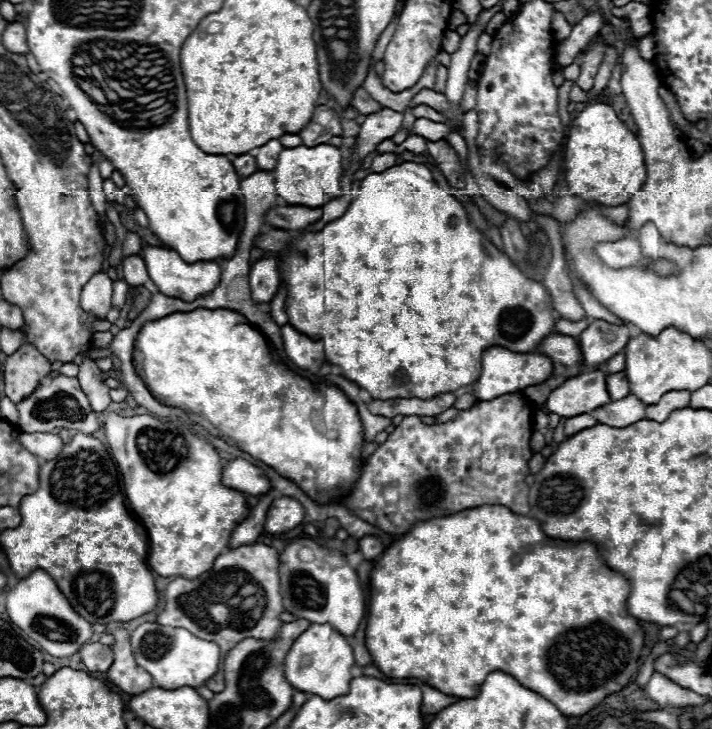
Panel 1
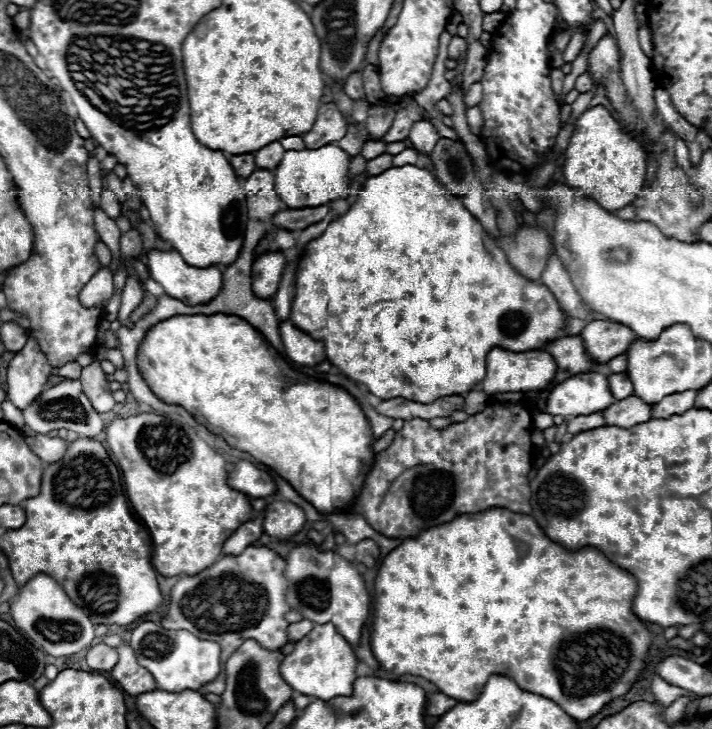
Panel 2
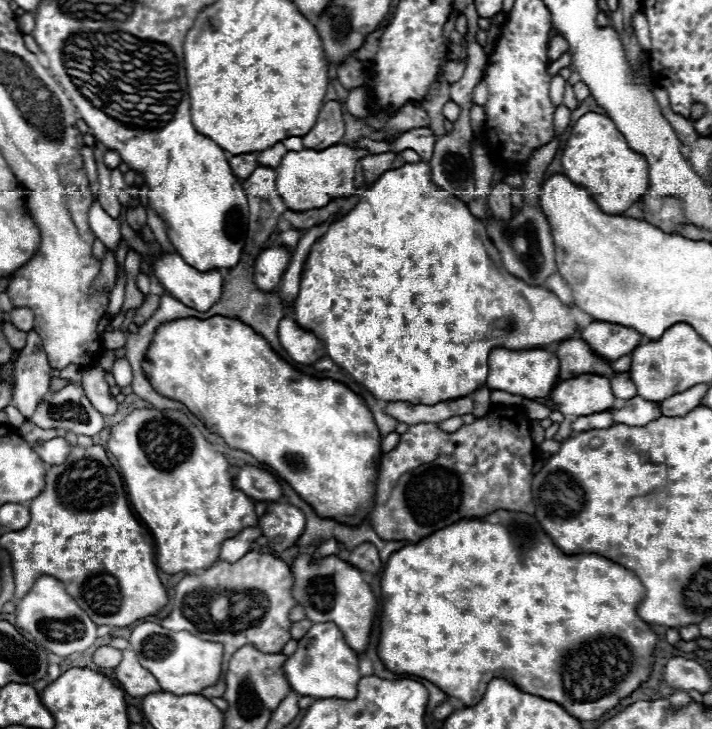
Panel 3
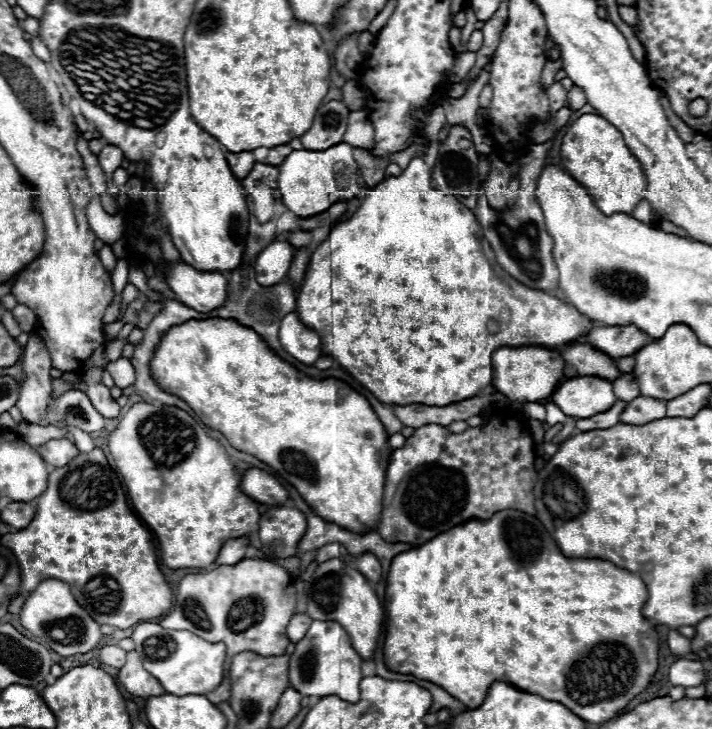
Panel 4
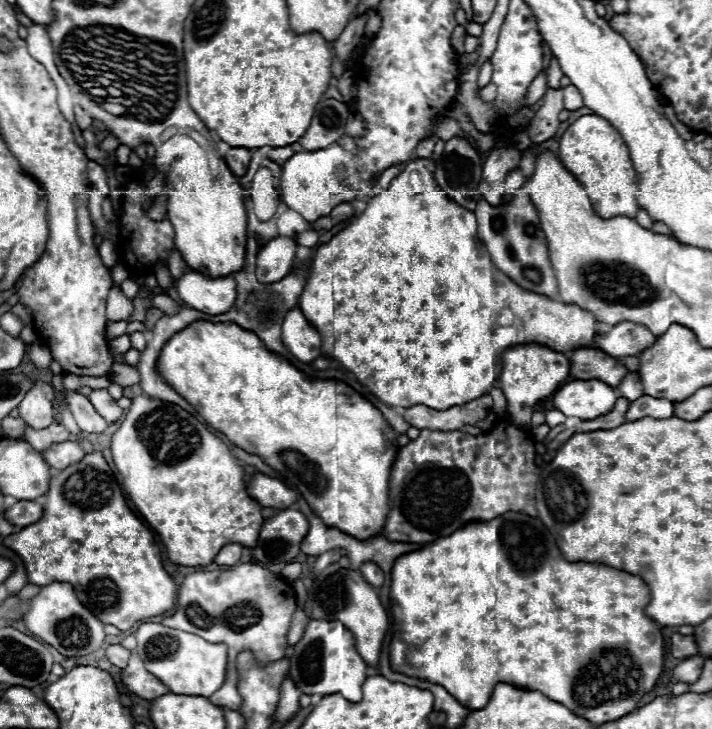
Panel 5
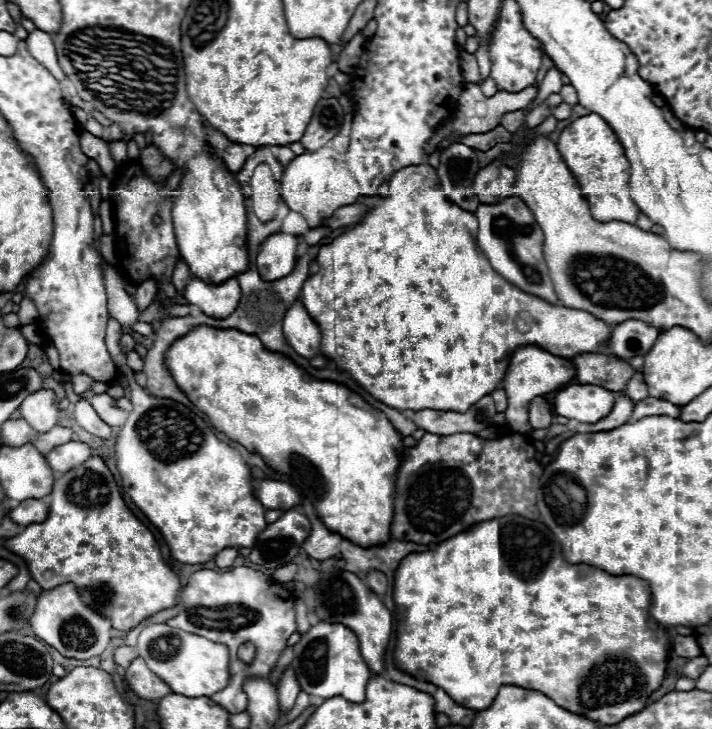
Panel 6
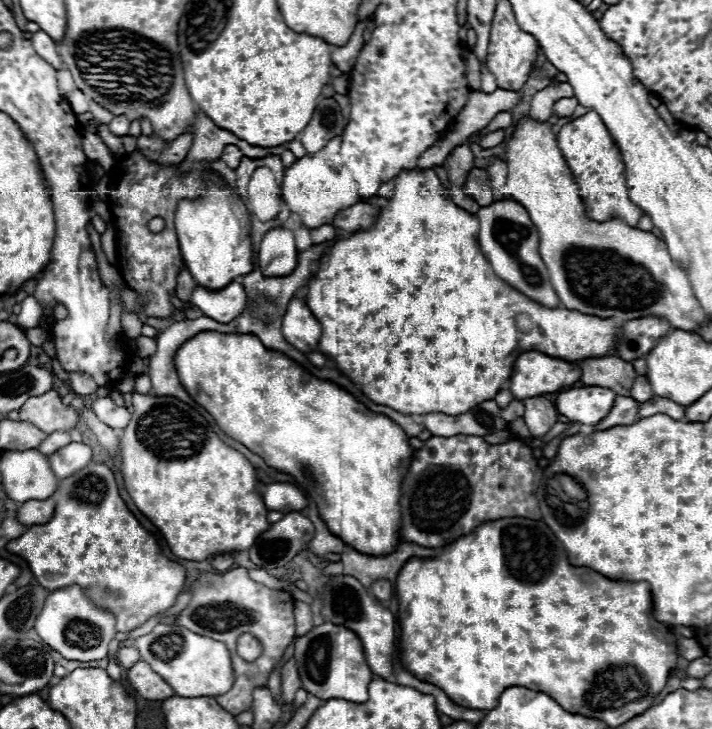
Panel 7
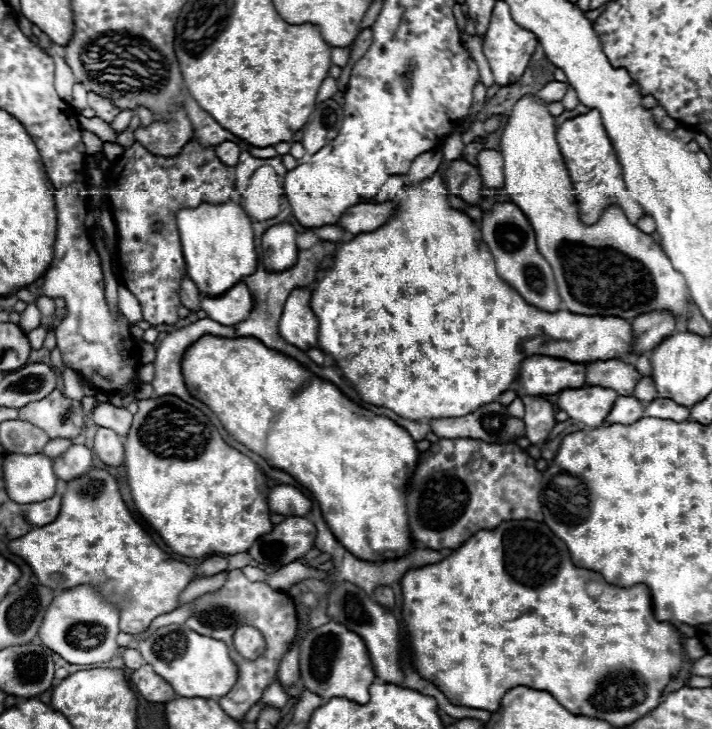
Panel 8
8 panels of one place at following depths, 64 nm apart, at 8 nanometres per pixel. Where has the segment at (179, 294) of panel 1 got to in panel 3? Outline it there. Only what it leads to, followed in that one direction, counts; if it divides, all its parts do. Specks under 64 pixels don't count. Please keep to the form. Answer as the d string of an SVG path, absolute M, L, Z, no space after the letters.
M176 252L156 256L152 260L152 272L166 288L166 294L200 312L212 308L222 296L224 280L218 270L200 272L188 266Z

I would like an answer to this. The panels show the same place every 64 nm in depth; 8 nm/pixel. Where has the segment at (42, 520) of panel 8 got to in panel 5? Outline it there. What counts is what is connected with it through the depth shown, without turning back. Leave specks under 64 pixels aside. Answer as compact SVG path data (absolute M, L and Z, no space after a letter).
M16 502L14 506L10 506L6 510L6 520L10 520L10 524L18 526L18 528L26 528L28 524L38 522L42 516L42 504L40 502Z

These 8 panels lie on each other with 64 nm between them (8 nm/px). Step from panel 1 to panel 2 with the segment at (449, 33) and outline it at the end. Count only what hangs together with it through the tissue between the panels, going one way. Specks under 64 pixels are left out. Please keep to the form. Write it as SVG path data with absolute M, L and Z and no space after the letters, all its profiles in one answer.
M452 36L450 44L448 44L448 56L450 58L458 58L464 50L466 50L466 40L460 38L460 36Z

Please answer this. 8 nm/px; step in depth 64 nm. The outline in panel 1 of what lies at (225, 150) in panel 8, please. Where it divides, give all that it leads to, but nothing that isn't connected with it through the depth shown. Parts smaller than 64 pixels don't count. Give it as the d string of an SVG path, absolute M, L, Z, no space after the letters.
M228 154L226 158L234 164L238 176L242 176L242 178L246 178L246 176L250 176L250 172L258 170L254 156L250 156L250 154Z

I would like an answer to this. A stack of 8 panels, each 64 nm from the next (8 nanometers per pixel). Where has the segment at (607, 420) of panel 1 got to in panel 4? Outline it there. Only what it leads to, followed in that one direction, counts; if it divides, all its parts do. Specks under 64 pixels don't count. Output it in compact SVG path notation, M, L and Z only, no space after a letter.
M638 396L638 400L632 400L630 404L626 404L626 408L622 410L620 422L640 426L640 424L646 424L646 422L664 418L664 416L666 416L666 402L664 400Z

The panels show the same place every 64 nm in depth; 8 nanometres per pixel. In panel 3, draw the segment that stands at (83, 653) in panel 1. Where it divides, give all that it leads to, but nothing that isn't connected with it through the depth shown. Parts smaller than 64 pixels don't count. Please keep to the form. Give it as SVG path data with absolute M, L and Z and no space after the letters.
M100 646L92 654L92 662L98 668L116 668L120 664L120 660L122 660L122 652L112 646Z

